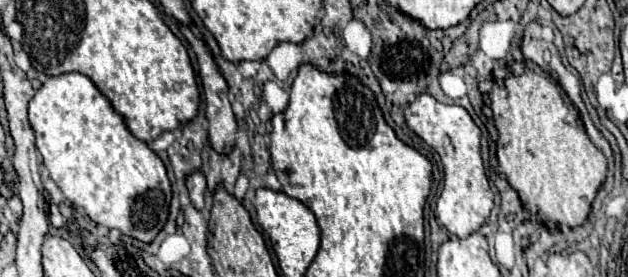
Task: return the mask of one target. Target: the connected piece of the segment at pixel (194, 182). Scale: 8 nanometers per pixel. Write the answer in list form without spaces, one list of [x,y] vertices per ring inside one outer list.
[[[193,171],[191,175],[187,175],[187,189],[189,189],[189,197],[193,201],[193,205],[197,209],[203,209],[203,201],[205,201],[205,175],[201,171]]]

